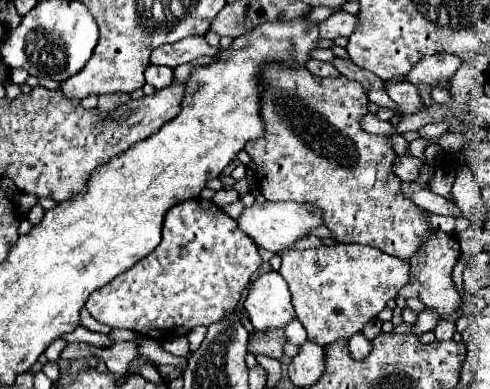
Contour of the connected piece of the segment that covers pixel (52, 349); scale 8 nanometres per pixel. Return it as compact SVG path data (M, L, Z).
M59 338L54 342L52 342L44 352L48 361L56 362L59 359L59 356L63 351L63 348L65 348L66 345L67 345L67 342L65 342L63 338Z

